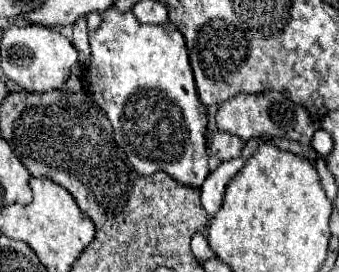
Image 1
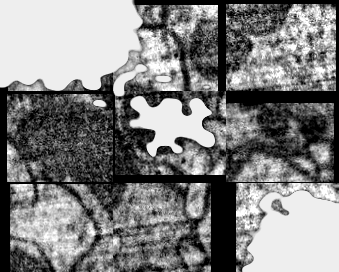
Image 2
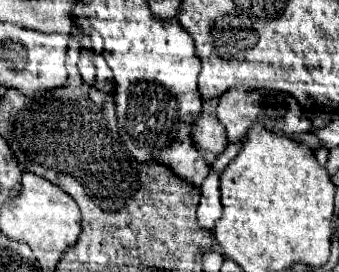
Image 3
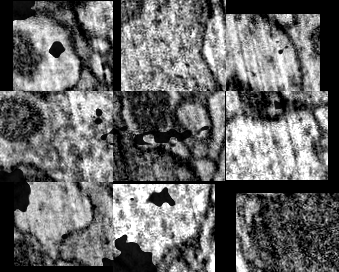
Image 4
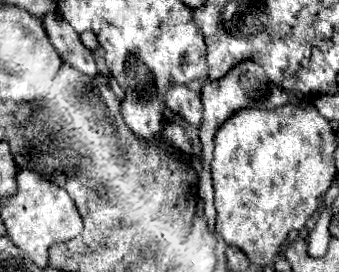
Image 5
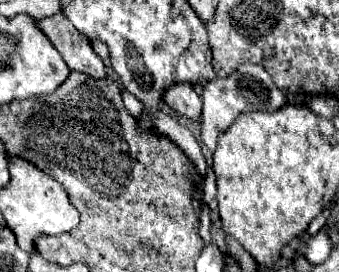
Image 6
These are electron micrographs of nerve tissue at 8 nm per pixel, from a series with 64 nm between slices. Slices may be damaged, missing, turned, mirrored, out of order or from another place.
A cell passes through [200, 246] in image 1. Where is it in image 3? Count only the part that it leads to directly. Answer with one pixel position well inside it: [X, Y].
[212, 261]

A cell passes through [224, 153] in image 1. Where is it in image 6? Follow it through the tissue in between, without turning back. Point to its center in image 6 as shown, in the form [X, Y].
[181, 99]

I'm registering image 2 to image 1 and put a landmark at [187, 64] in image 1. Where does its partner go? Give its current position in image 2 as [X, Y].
[178, 69]

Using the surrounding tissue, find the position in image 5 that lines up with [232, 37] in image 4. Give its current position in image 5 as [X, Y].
[133, 18]

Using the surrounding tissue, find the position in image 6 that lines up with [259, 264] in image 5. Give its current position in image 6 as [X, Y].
[264, 270]

